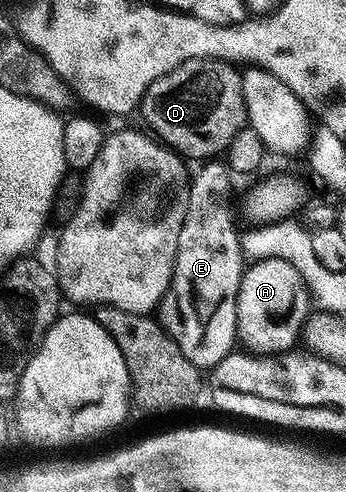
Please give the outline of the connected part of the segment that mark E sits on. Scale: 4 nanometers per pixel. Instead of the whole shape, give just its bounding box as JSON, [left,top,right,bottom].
[157,158,245,370]

